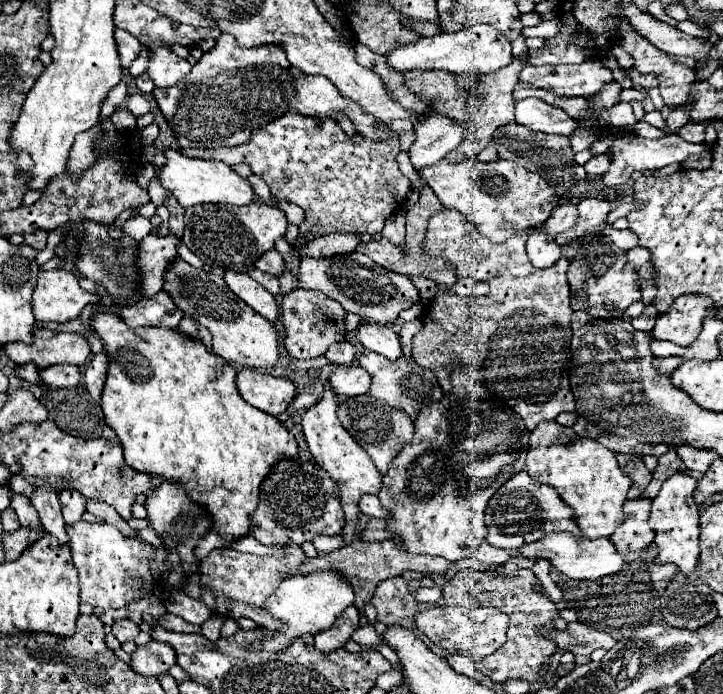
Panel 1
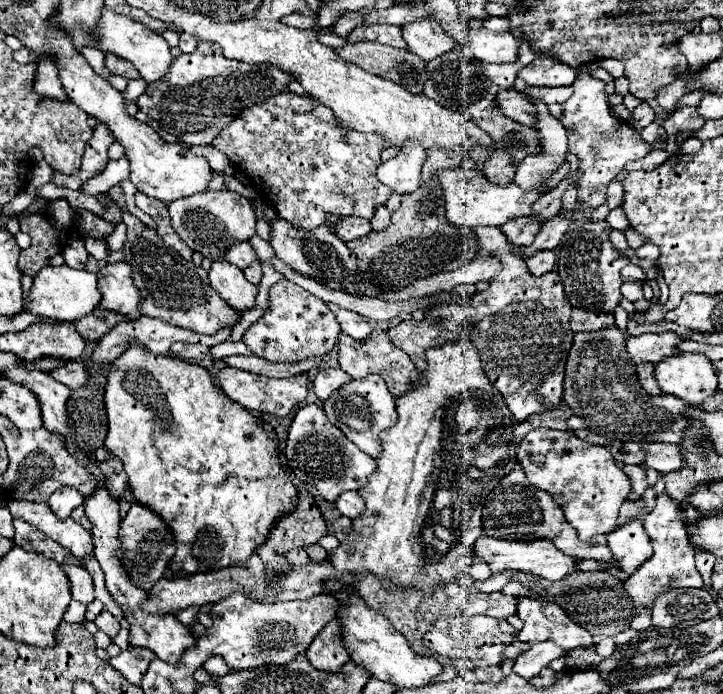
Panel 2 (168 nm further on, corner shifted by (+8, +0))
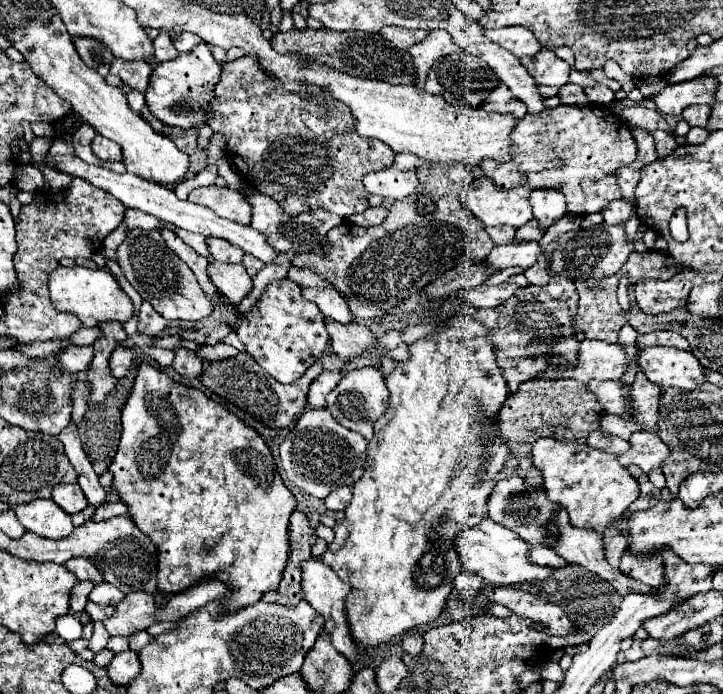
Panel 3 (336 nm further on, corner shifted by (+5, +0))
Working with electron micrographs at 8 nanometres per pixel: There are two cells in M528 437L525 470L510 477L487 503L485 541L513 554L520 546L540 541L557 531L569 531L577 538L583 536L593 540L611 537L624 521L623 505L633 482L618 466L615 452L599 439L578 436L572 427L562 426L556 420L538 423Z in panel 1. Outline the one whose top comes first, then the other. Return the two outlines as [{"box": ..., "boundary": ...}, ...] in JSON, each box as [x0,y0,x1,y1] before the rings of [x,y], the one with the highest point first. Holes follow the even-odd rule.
[{"box":[525,420,633,537],"boundary":[[[556,420],[538,423],[528,437],[525,471],[537,482],[556,489],[565,505],[572,508],[583,537],[611,537],[624,521],[623,505],[633,482],[618,466],[615,452],[599,439],[578,436],[572,427],[562,426]]]},{"box":[484,470,583,554],"boundary":[[[525,470],[516,472],[492,495],[484,516],[487,525],[485,541],[494,547],[505,549],[510,554],[520,549],[520,546],[540,541],[541,538],[557,531],[572,532],[577,538],[583,536],[574,521],[572,508],[565,505],[556,489],[543,482],[537,482]]]}]

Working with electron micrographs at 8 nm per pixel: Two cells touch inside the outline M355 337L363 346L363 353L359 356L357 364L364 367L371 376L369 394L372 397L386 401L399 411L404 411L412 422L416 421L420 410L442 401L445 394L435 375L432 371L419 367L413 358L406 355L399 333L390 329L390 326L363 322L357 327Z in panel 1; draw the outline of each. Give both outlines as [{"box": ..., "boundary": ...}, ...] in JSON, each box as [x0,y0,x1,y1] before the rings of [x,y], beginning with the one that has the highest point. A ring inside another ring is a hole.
[{"box":[355,322,405,361],"boundary":[[[363,322],[357,327],[355,337],[363,350],[379,353],[391,361],[397,361],[405,353],[399,333],[394,332],[388,325]]]},{"box":[357,350,445,422],"boundary":[[[363,350],[357,364],[364,367],[371,376],[372,384],[369,394],[374,398],[381,399],[381,401],[386,401],[388,405],[394,406],[399,411],[404,411],[404,414],[412,422],[416,421],[420,410],[432,403],[442,401],[442,398],[444,398],[445,394],[432,371],[419,367],[414,359],[406,353],[403,353],[397,361],[391,361],[383,355],[379,355],[379,353]]]}]

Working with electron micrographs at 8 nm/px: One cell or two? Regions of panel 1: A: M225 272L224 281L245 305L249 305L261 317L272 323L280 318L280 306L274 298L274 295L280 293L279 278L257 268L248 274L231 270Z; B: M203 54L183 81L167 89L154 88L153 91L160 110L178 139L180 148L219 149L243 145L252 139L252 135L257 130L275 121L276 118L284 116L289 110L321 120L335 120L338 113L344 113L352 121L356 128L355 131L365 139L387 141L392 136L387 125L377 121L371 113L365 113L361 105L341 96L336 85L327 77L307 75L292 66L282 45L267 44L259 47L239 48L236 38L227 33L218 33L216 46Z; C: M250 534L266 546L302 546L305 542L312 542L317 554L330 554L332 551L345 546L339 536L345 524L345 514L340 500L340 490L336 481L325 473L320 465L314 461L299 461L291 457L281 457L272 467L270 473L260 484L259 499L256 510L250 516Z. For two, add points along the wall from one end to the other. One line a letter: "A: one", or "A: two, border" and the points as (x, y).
A: two, border (247, 274), (260, 283), (273, 295)
B: one
C: two, border (338, 536), (318, 535), (310, 541)

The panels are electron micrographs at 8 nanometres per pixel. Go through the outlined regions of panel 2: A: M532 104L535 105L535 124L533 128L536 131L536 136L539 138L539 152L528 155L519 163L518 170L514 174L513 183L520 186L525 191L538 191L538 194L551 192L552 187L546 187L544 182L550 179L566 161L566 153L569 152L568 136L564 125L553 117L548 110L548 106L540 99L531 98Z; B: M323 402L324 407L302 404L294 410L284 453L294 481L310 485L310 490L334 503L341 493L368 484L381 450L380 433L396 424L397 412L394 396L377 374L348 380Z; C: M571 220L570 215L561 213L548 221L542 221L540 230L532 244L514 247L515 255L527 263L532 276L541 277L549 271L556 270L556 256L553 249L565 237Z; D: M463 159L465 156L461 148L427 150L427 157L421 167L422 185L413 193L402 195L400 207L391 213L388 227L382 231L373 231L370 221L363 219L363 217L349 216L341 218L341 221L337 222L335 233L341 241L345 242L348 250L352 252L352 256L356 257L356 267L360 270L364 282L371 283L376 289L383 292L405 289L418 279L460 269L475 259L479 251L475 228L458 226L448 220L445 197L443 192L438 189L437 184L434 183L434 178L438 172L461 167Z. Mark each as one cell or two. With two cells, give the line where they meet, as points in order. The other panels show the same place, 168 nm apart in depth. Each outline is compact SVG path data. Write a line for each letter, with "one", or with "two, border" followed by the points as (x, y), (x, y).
A: one
B: two, border (323, 407), (325, 416), (349, 440), (354, 442), (374, 460)
C: two, border (552, 250), (544, 249), (533, 253), (524, 261)
D: two, border (372, 230), (364, 236), (345, 242)

